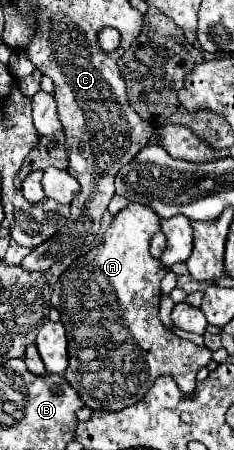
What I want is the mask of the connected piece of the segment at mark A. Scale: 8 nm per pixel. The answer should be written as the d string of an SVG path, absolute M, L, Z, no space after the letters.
M129 202L119 214L113 216L111 226L105 230L103 242L79 256L53 286L51 304L59 310L69 340L69 366L65 370L65 378L71 382L71 386L75 386L75 390L79 390L85 404L77 411L79 421L87 421L92 410L123 410L123 406L139 402L159 374L171 374L179 390L185 396L191 396L197 386L197 370L211 362L209 348L177 338L159 320L159 284L167 268L163 268L163 264L149 254L149 240L161 228L159 220L161 218L149 206Z

